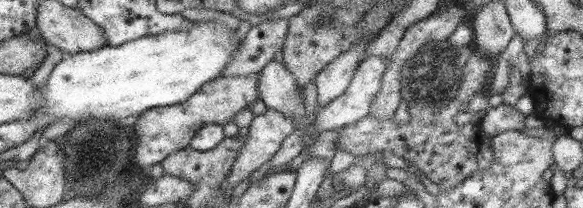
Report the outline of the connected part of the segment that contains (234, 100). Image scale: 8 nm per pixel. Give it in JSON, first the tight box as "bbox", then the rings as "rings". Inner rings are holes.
{"bbox":[132,72,258,171],"rings":[[[252,72],[249,76],[219,76],[206,82],[191,98],[178,105],[150,109],[139,116],[132,129],[136,134],[134,166],[147,171],[154,164],[166,160],[170,154],[186,148],[199,129],[208,124],[224,125],[241,111],[249,109],[249,104],[258,100],[258,76]]]}

